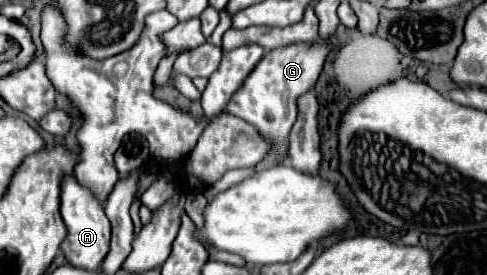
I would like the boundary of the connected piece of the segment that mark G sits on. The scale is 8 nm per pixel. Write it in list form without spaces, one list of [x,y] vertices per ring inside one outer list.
[[[293,44],[291,48],[277,48],[277,52],[267,52],[263,56],[263,60],[259,62],[259,66],[255,66],[251,76],[245,80],[243,88],[239,88],[239,92],[231,98],[227,112],[253,124],[257,128],[257,132],[271,144],[271,152],[255,168],[227,172],[219,182],[215,182],[211,188],[207,188],[207,192],[205,192],[207,202],[211,202],[219,192],[225,192],[231,186],[243,182],[245,178],[251,178],[273,166],[279,166],[289,158],[289,132],[291,132],[291,128],[295,124],[295,116],[297,116],[295,100],[297,100],[297,96],[307,92],[317,82],[329,48],[331,48],[329,44],[319,44],[319,46]]]

